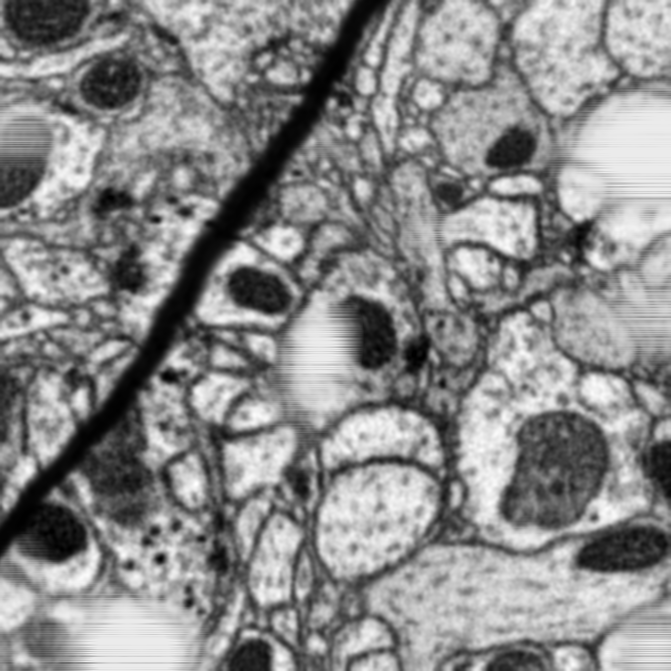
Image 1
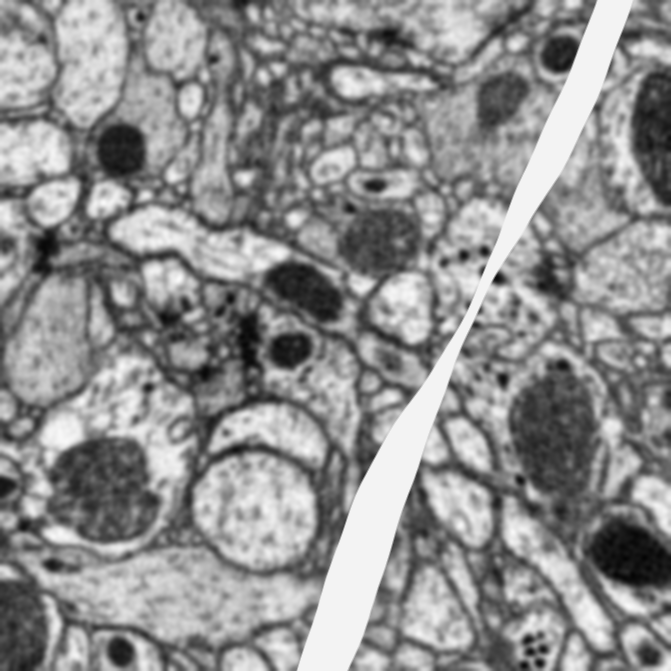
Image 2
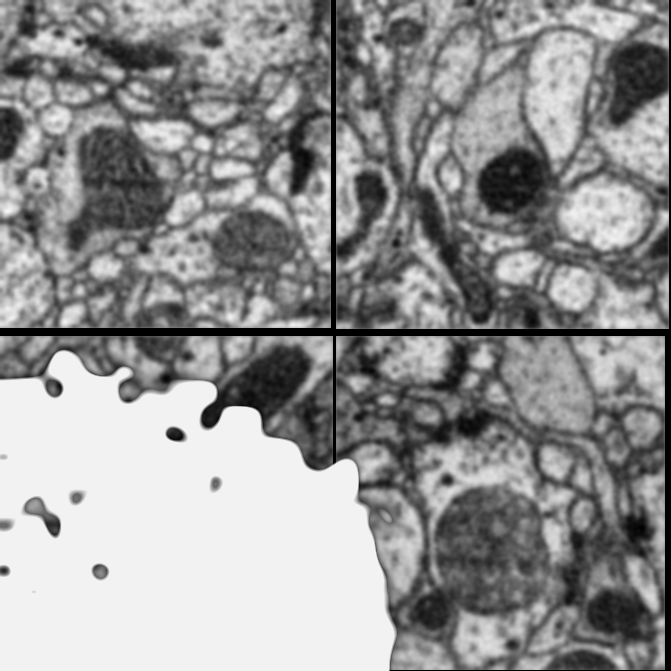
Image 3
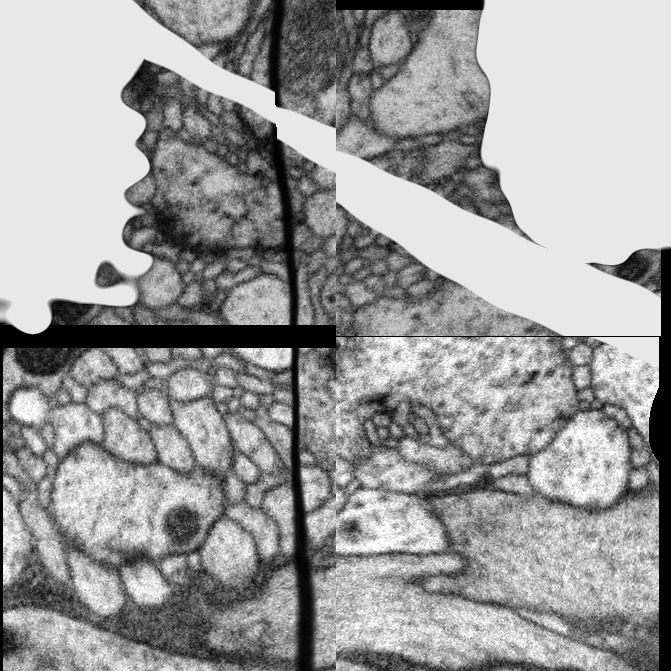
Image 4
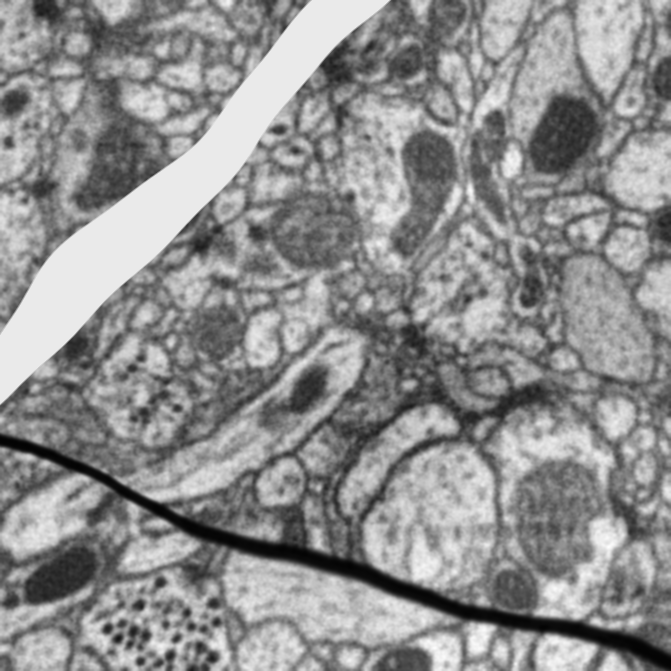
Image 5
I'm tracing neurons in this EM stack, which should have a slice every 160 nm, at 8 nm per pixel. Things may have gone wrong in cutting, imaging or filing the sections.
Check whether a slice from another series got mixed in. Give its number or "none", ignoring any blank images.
4

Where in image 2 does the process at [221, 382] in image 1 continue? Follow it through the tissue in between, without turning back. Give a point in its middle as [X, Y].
[471, 447]

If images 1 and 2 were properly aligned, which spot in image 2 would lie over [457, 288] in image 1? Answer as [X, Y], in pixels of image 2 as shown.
[187, 306]

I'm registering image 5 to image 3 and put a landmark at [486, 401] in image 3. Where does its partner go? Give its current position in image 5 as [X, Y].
[546, 358]

